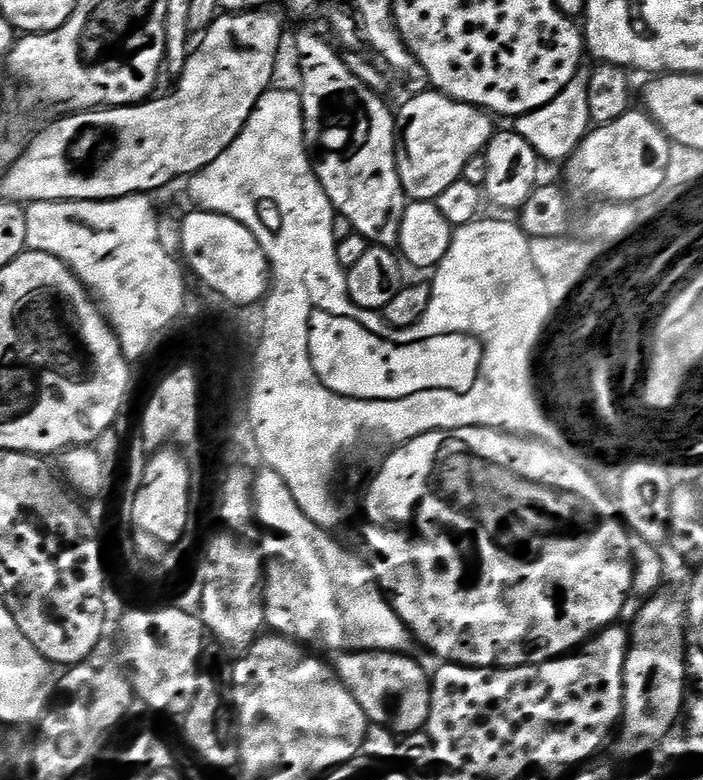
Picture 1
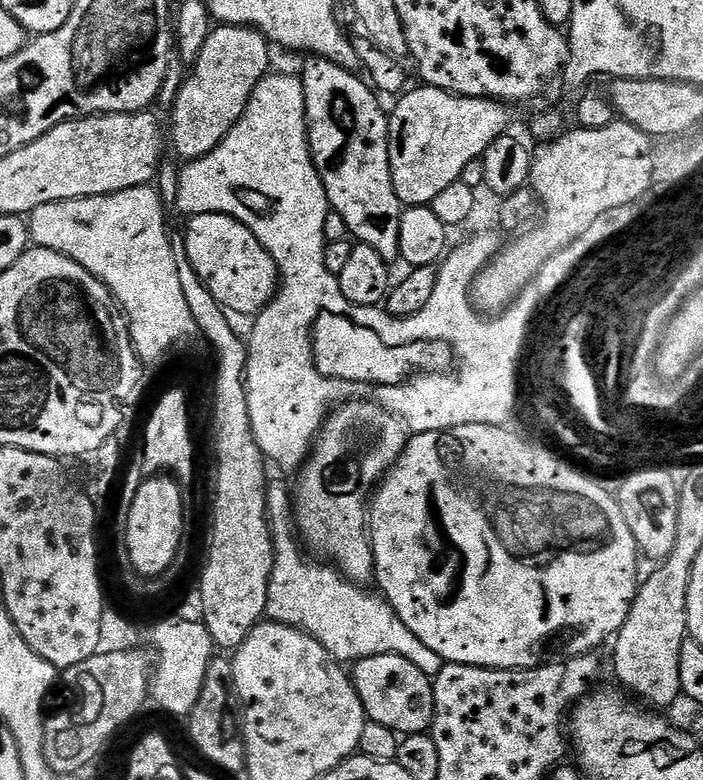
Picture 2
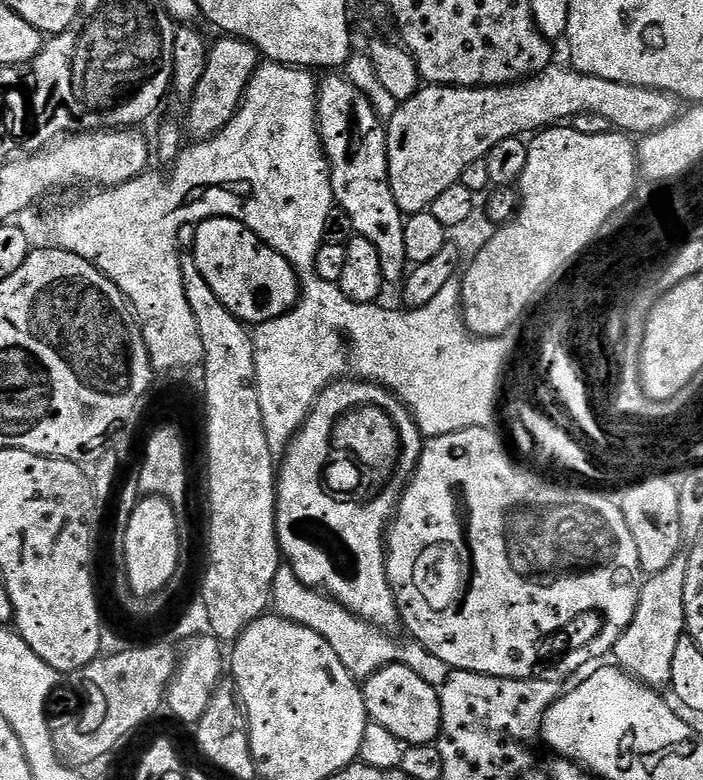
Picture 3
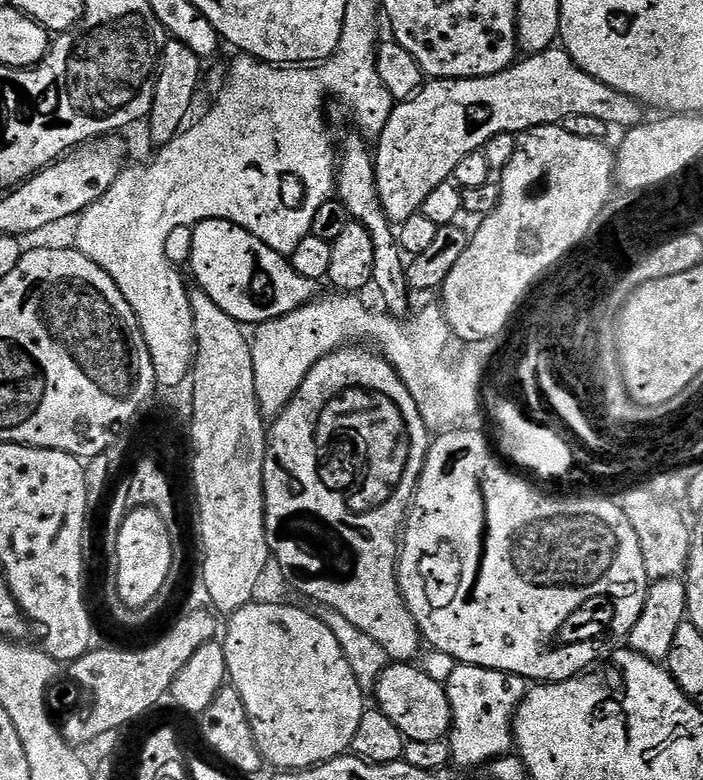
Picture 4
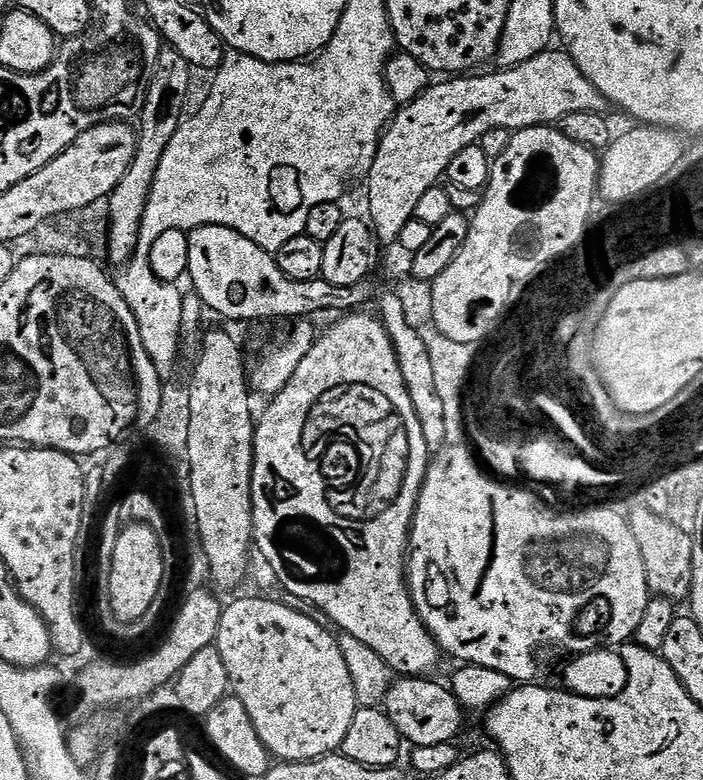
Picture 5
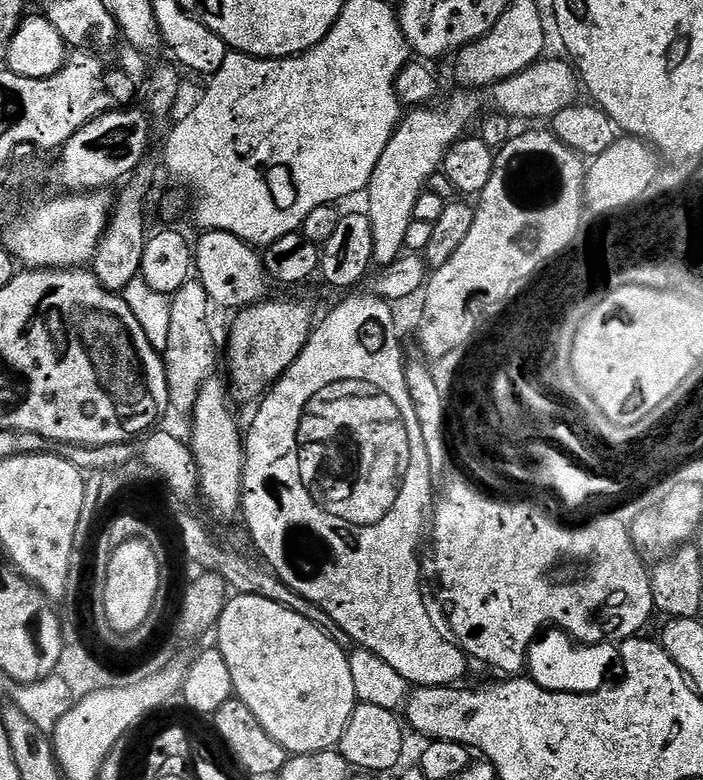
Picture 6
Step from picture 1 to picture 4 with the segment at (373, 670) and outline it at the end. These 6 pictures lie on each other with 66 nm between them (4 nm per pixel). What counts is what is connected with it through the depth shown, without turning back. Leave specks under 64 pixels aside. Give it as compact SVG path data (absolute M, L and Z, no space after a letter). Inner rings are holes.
M412 662L389 663L385 672L380 675L374 695L379 711L386 714L398 726L405 741L434 742L447 737L452 727L452 710L448 701L448 689L440 684L428 672L423 672Z

